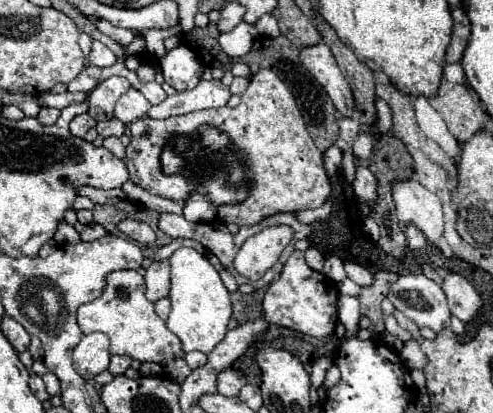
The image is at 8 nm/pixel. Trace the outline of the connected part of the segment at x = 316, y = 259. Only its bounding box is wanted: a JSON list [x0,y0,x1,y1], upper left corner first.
[305,247,325,271]

